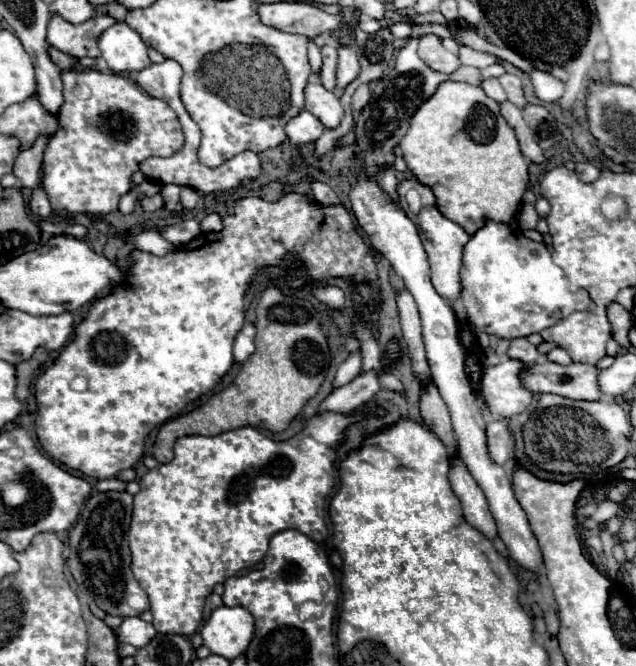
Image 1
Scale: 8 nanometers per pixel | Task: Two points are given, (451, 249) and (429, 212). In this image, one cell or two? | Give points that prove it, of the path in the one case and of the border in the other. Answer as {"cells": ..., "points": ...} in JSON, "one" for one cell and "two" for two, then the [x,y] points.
{"cells":"one","points":[[435,231]]}

